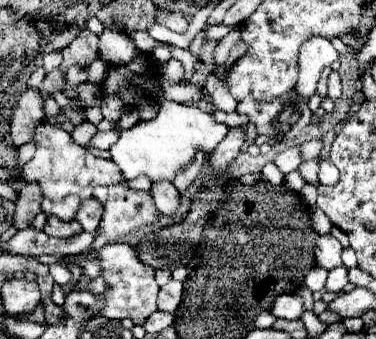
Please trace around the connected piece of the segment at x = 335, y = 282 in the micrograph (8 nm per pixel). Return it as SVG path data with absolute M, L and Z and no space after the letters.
M346 267L330 269L330 273L328 273L328 281L326 281L326 291L340 293L340 291L344 289L346 283L348 283L348 269L346 269Z

